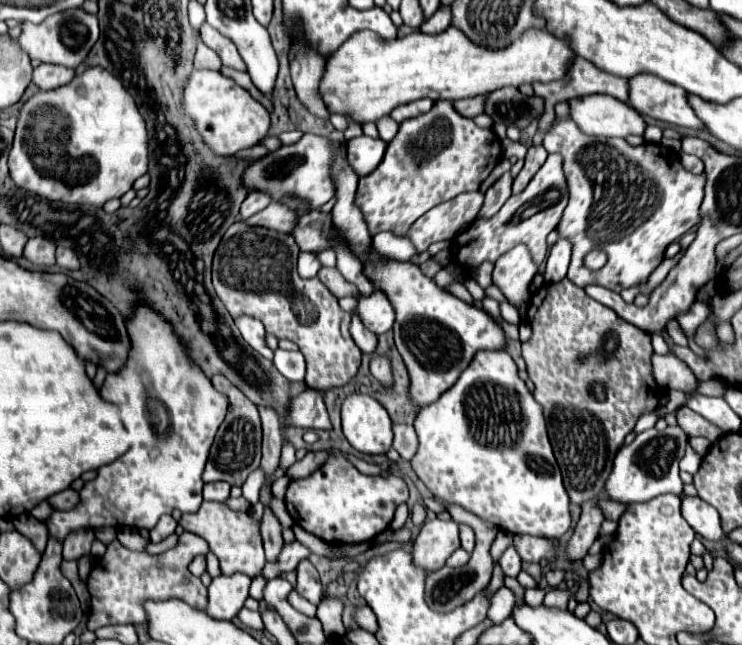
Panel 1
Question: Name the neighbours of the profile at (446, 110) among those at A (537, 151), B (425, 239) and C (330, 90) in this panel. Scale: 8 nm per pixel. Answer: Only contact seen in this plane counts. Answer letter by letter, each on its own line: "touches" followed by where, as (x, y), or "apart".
A: apart
B: touches (438, 204)
C: touches (443, 99)

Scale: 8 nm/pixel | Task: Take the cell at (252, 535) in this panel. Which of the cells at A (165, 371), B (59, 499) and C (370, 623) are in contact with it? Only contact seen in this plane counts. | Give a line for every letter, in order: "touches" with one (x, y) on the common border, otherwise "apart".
A: touches (196, 511)
B: apart
C: apart

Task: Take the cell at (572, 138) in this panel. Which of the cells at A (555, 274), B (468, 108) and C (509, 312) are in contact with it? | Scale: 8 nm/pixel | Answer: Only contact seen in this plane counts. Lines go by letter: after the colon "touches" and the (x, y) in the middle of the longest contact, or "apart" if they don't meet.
A: touches (571, 252)
B: apart
C: apart

